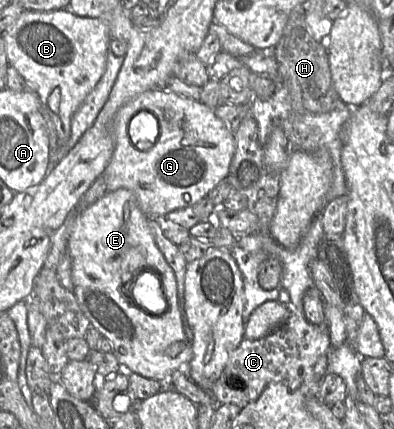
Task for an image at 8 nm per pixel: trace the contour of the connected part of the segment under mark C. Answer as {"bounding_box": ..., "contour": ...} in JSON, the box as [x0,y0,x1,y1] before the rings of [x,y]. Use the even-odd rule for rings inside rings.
{"bounding_box":[209,311,330,409],"contour":[[[290,311],[289,317],[266,336],[256,340],[243,338],[209,392],[216,404],[232,404],[242,409],[257,400],[269,383],[282,382],[295,391],[303,380],[323,379],[329,373],[330,354],[327,324],[310,324],[303,315]]]}

